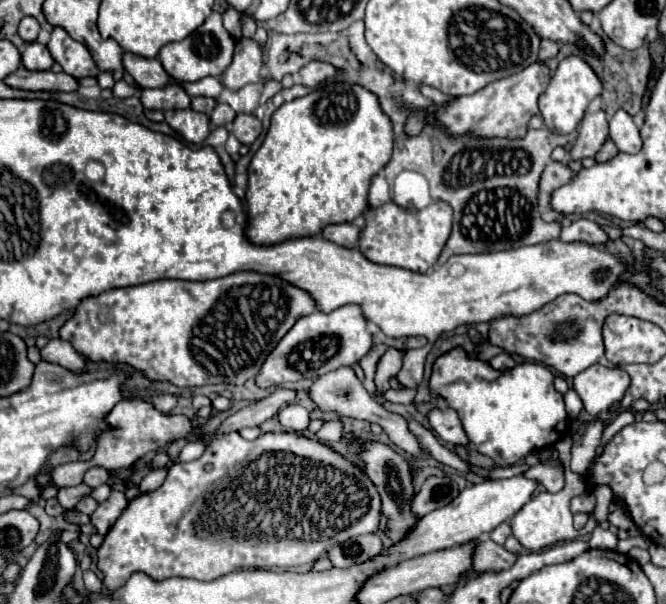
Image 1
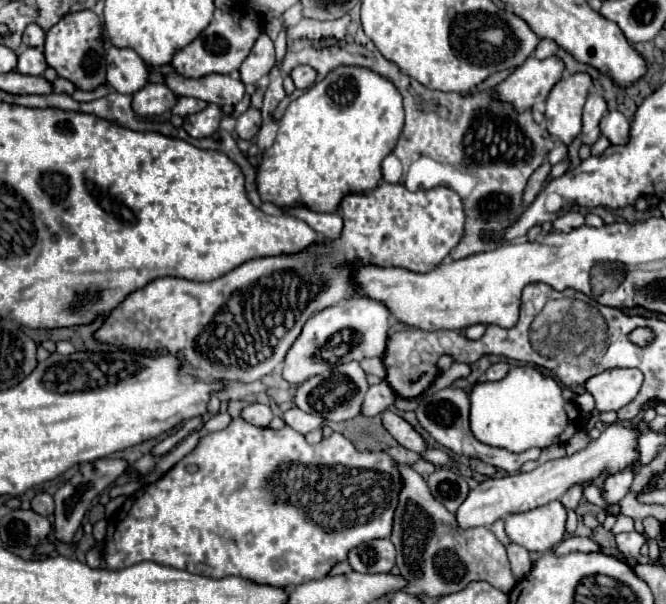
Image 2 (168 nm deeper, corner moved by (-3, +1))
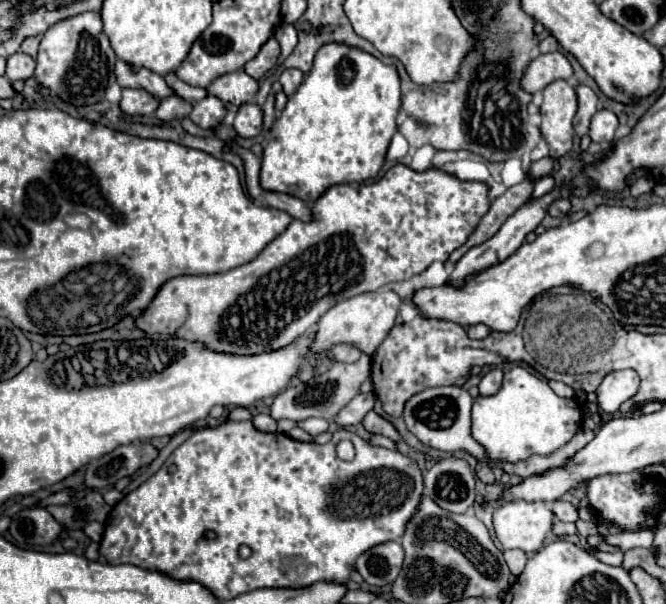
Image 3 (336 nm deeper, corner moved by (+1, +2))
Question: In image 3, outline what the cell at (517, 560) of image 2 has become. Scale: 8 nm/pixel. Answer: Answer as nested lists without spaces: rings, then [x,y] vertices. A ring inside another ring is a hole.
[[[509,549],[509,551],[505,551],[505,561],[507,561],[511,573],[513,575],[519,575],[525,569],[527,555],[521,549]]]

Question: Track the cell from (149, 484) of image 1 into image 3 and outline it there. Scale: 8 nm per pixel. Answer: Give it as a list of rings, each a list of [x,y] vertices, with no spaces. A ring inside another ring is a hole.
[[[255,415],[253,425],[259,431],[265,431],[265,433],[275,433],[277,431],[277,423],[275,423],[275,419],[271,415]]]

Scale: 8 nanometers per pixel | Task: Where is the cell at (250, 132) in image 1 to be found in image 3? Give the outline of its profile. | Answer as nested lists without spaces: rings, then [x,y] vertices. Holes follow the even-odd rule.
[[[245,103],[239,107],[235,121],[233,121],[233,129],[237,131],[239,137],[255,137],[259,135],[263,125],[263,111],[259,105],[255,103]]]

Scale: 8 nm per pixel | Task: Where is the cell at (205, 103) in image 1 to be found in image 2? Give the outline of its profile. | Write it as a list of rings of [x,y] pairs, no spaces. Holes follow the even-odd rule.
[[[179,98],[179,102],[173,108],[173,114],[185,116],[185,114],[195,114],[199,110],[203,110],[207,106],[207,102],[197,100],[197,98]]]

